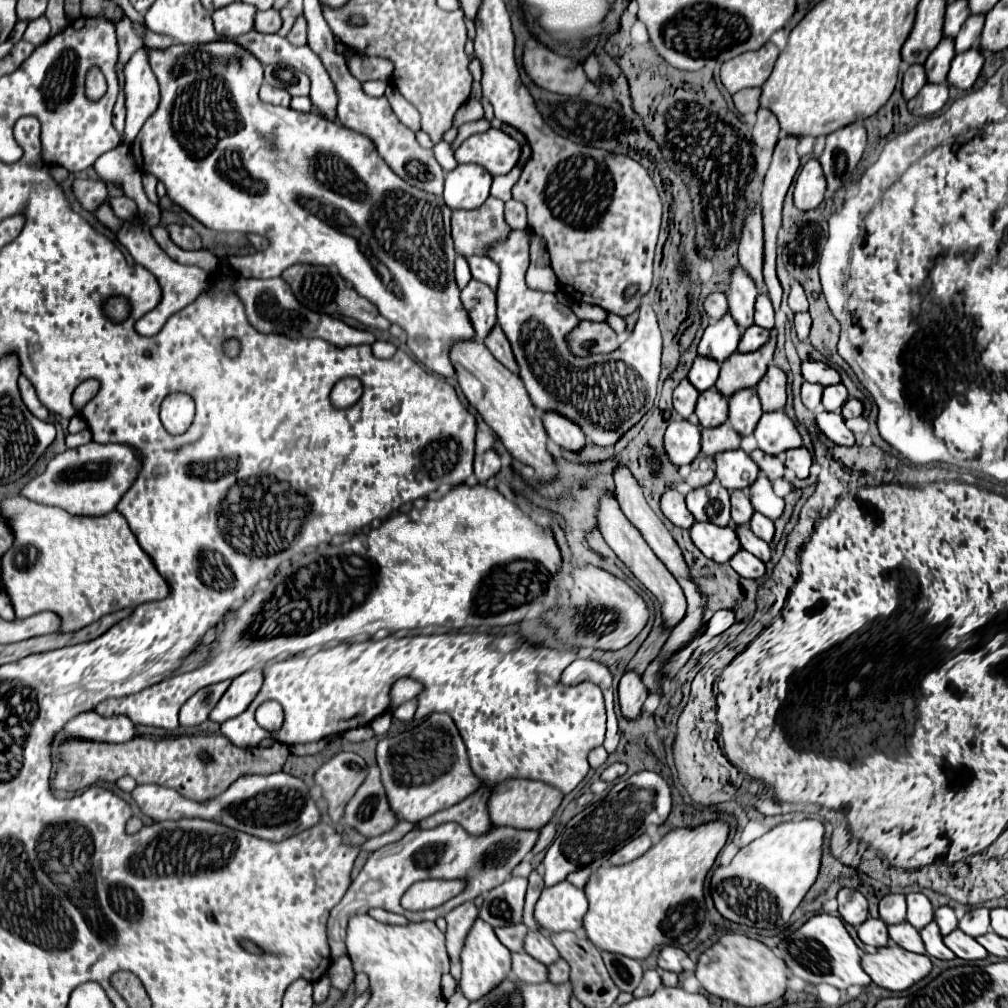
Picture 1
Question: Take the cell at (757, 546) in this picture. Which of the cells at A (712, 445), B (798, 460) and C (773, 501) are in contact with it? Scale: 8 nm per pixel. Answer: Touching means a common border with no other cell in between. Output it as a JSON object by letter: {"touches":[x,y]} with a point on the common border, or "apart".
{"A":"apart","B":"apart","C":"apart"}

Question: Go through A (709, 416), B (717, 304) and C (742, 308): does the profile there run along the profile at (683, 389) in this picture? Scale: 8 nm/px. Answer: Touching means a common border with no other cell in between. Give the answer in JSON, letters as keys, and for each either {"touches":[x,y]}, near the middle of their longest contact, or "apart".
{"A":{"touches":[696,402]},"B":"apart","C":"apart"}

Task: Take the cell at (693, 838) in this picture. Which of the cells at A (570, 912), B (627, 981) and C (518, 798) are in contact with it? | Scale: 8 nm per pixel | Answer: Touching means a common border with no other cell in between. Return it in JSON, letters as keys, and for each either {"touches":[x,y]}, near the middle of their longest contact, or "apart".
{"A":{"touches":[587,909]},"B":{"touches":[624,954]},"C":"apart"}

